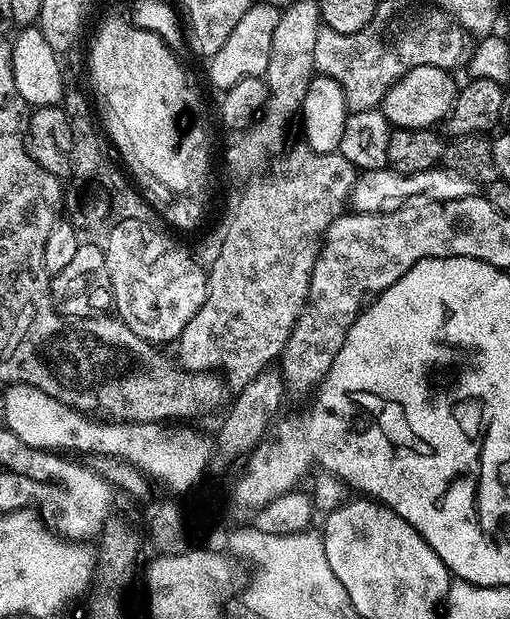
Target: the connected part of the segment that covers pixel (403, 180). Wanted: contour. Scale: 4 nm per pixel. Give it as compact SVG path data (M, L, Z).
M443 165L431 167L422 173L402 173L401 171L385 169L383 171L363 172L363 174L357 178L356 184L353 187L351 202L354 207L356 205L355 210L357 212L371 213L374 211L393 211L394 209L404 206L406 203L419 200L421 197L425 200L433 199L434 201L450 201L451 199L470 197L471 195L477 194L477 191L478 183L476 180Z

